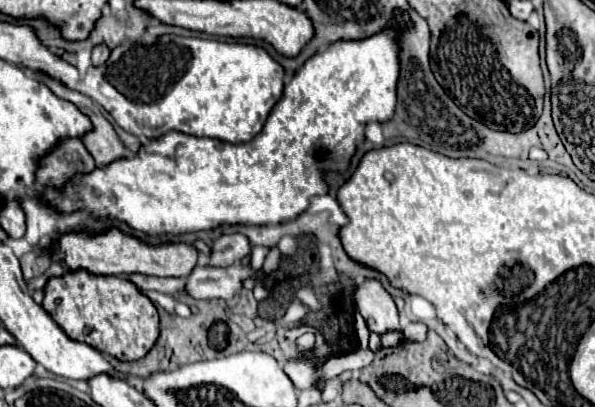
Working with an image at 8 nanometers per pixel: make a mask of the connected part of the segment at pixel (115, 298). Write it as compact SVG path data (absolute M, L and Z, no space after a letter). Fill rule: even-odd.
M84 269L76 271L64 271L62 277L50 277L44 285L44 311L60 325L60 329L74 341L82 341L92 345L94 349L108 353L120 361L136 361L144 357L152 345L158 339L158 311L154 303L128 279L122 277L104 277L104 275L92 275ZM92 327L94 333L86 335L84 329Z

